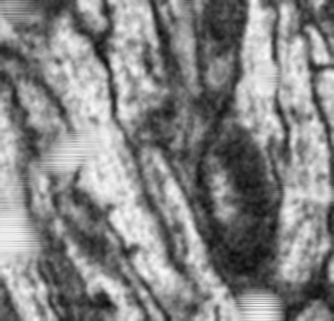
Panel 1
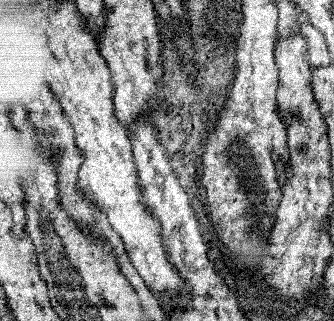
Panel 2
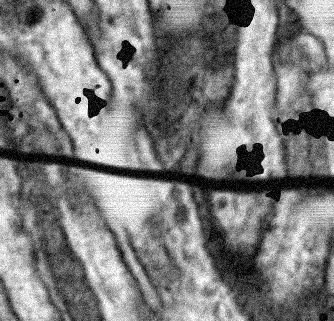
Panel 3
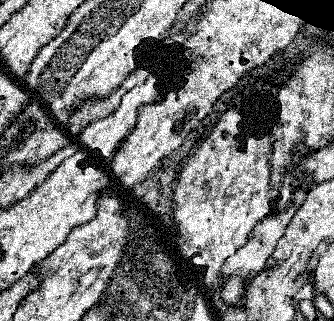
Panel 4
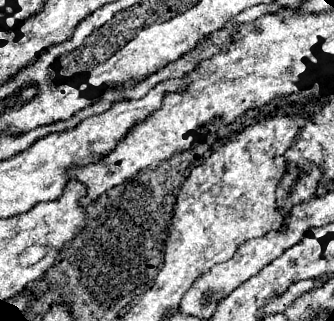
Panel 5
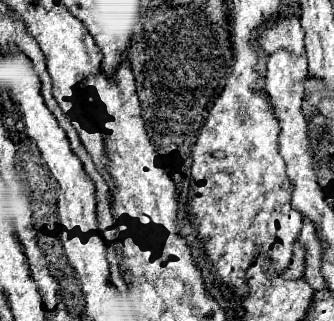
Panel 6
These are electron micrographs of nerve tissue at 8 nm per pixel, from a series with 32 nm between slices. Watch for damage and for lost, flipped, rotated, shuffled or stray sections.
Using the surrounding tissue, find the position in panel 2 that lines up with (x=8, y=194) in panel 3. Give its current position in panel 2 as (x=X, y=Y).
(x=7, y=205)

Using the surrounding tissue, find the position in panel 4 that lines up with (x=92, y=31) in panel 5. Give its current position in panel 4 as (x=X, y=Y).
(x=40, y=71)

